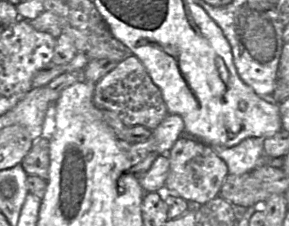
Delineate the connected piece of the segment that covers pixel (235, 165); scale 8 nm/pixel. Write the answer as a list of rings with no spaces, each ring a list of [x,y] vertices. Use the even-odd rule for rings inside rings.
[[[246,138],[232,147],[208,144],[225,161],[229,174],[242,175],[252,171],[263,159],[263,138]]]

